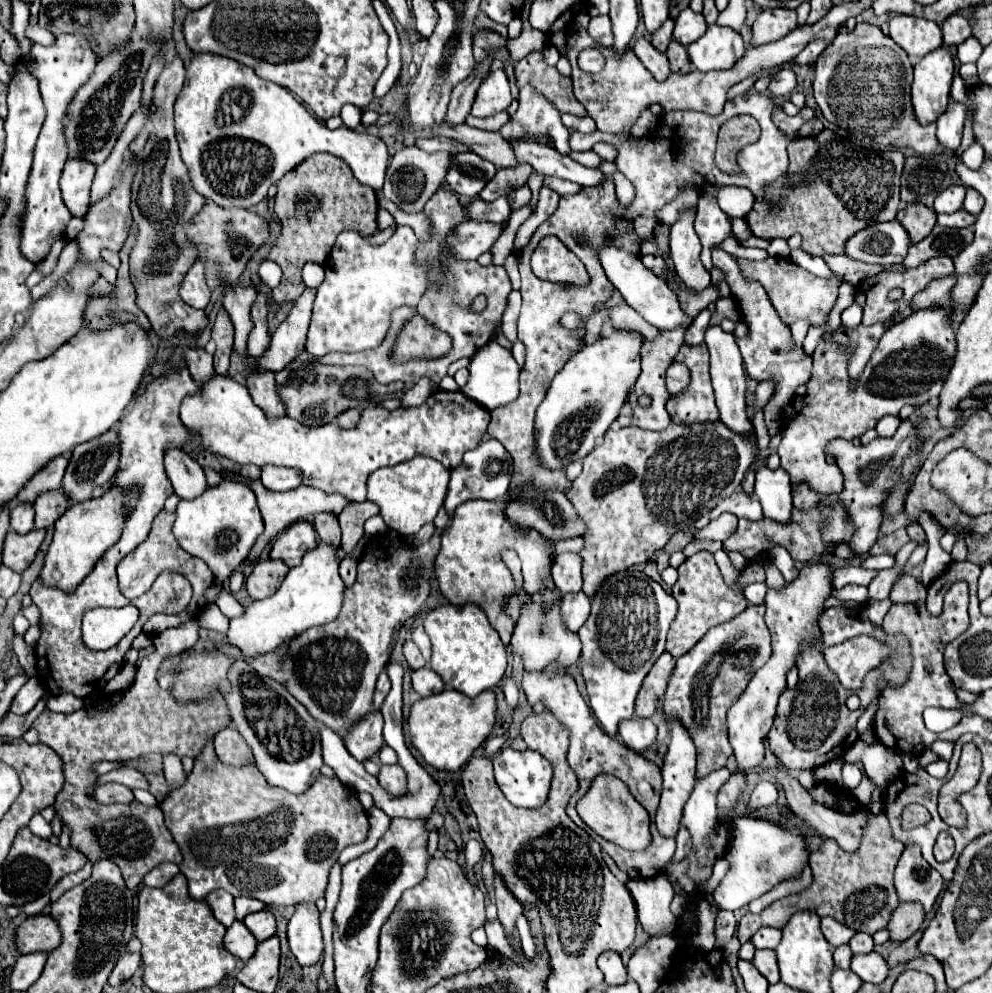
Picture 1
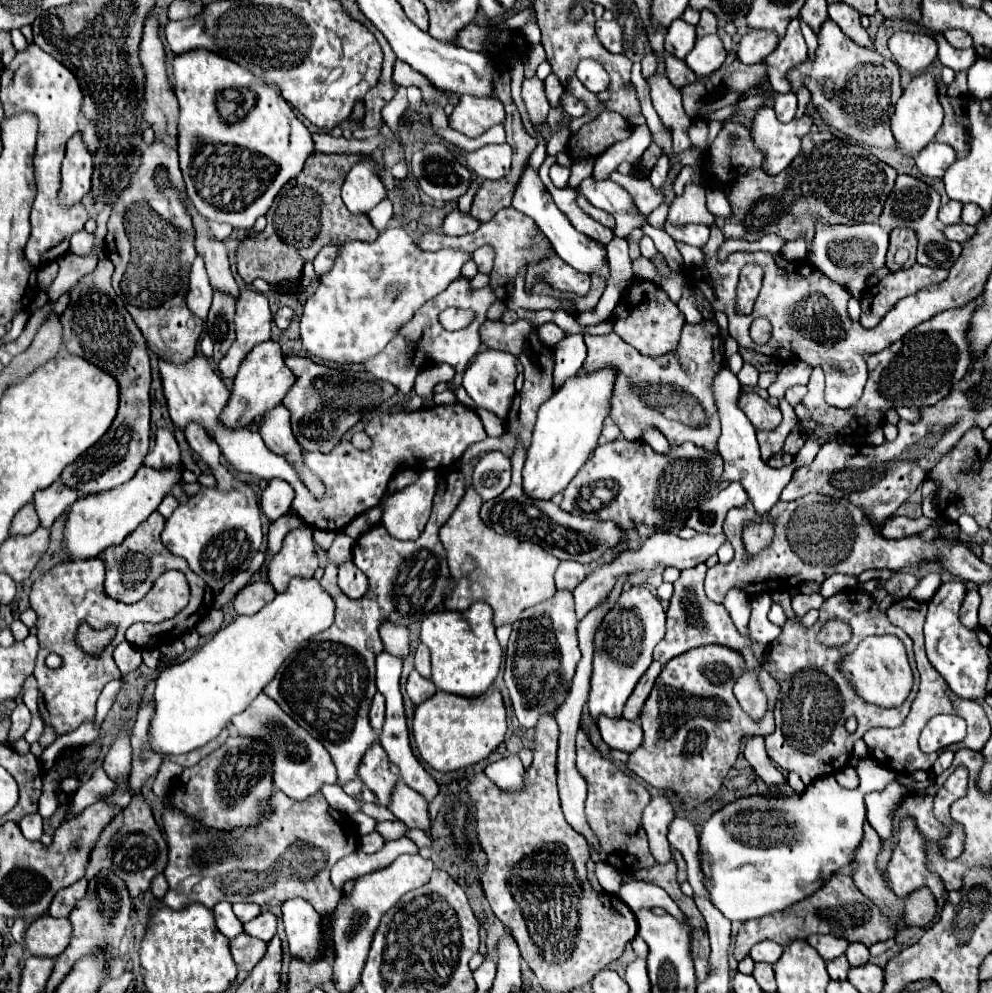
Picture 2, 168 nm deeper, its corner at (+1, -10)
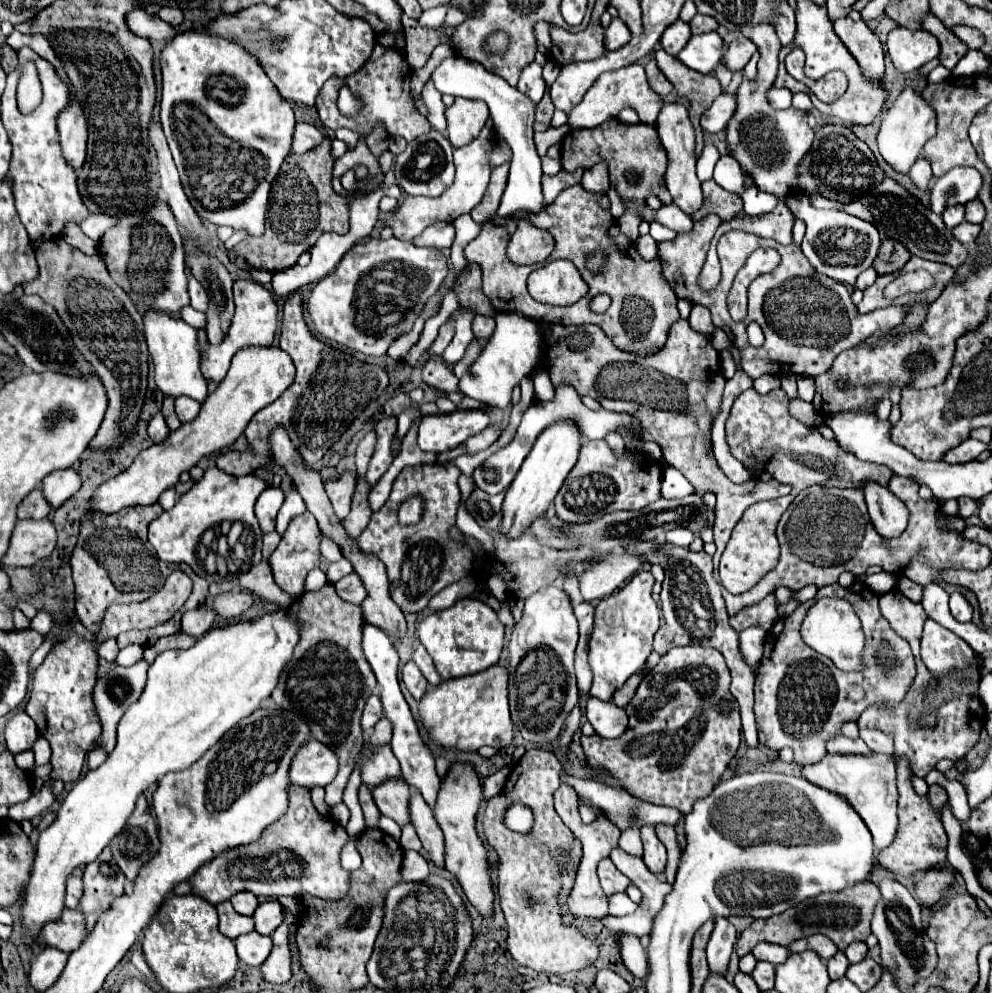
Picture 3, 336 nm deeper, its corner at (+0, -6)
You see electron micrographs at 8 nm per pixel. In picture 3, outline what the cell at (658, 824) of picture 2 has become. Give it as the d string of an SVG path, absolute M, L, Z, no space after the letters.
M643 826L641 828L641 838L643 838L643 846L645 846L645 854L643 860L647 864L647 868L655 874L665 870L665 860L667 860L667 850L663 846L663 842L657 838L655 828L653 826Z

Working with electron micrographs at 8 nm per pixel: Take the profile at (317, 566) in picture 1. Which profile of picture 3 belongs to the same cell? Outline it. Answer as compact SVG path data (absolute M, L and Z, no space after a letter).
M277 608L275 612L267 612L251 622L241 620L223 628L211 628L207 634L197 638L195 646L189 650L167 650L157 656L157 660L149 666L147 684L139 702L129 706L119 722L115 750L95 772L89 770L87 776L75 784L75 788L67 794L61 808L57 810L57 820L39 834L37 856L21 910L21 918L27 926L27 944L33 944L43 924L59 918L63 910L67 876L75 868L93 862L103 852L103 848L123 830L135 808L137 796L153 782L161 780L167 772L189 768L191 762L201 758L227 730L255 712L261 700L271 696L273 688L277 686L279 672L291 660L293 648L299 642L299 632L301 620L287 608Z

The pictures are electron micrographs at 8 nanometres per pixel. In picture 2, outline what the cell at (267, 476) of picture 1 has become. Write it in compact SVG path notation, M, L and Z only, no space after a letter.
M270 480L268 488L262 490L260 508L270 522L276 522L280 516L288 514L290 504L294 500L294 490L284 480Z

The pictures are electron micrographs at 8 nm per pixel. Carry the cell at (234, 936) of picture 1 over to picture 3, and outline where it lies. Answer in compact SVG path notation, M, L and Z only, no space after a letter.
M255 930L245 934L245 936L239 936L235 940L235 946L237 946L237 956L243 964L247 966L261 966L265 962L265 958L269 956L271 952L271 936L263 936L263 934L257 934Z

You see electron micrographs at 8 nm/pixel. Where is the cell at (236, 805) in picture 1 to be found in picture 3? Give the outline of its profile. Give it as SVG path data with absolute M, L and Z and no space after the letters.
M291 784L287 812L267 826L257 842L221 852L205 864L205 874L193 876L193 894L203 896L211 904L225 902L243 890L265 898L311 894L325 900L339 900L349 888L349 872L339 864L339 854L347 840L349 834L343 826L315 810L311 792Z

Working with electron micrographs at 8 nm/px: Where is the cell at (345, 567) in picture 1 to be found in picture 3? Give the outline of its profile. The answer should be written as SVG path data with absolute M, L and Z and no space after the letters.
M353 572L343 576L341 580L337 580L335 582L335 590L343 600L347 600L351 604L361 604L365 600L365 596L367 596L367 590L365 590L363 582Z

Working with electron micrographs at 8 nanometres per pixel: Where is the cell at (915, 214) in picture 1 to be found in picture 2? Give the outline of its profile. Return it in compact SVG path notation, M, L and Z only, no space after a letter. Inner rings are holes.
M892 230L890 232L890 246L888 246L888 254L886 254L886 268L896 272L902 268L910 268L916 264L916 234L912 234L912 230ZM898 250L906 250L908 252L908 260L904 264L896 264L896 252Z

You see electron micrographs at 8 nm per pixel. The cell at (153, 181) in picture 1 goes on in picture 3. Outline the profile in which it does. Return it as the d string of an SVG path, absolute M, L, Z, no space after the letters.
M157 198L153 206L141 212L119 216L117 224L103 234L99 252L113 282L129 294L141 314L147 310L165 310L179 316L179 310L189 306L183 238L165 200Z

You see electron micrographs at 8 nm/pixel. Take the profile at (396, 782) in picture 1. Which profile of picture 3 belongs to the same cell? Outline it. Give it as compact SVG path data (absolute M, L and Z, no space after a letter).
M419 792L411 794L409 816L411 816L411 824L415 826L417 836L421 838L423 848L429 852L431 860L437 866L443 866L443 832L433 816L433 810L427 806L427 802L421 798Z

